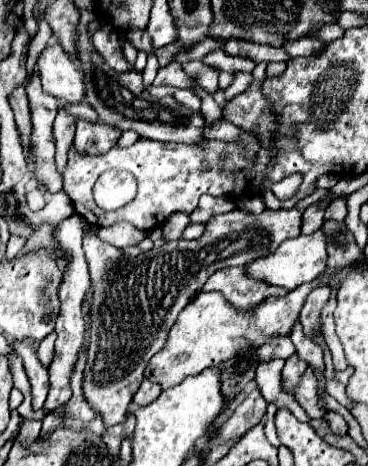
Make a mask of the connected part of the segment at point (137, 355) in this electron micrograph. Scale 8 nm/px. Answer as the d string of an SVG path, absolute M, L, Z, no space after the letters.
M314 189L312 195L298 201L292 209L264 209L260 215L246 213L244 209L214 215L206 223L206 231L200 239L168 241L164 247L156 245L138 257L122 255L120 249L98 239L96 227L86 225L84 255L90 265L94 299L90 313L90 347L84 369L84 395L106 427L126 421L128 407L144 379L148 361L164 347L178 313L192 301L196 291L204 287L206 279L218 269L266 257L274 253L282 241L298 237L302 213L326 195L328 189Z

